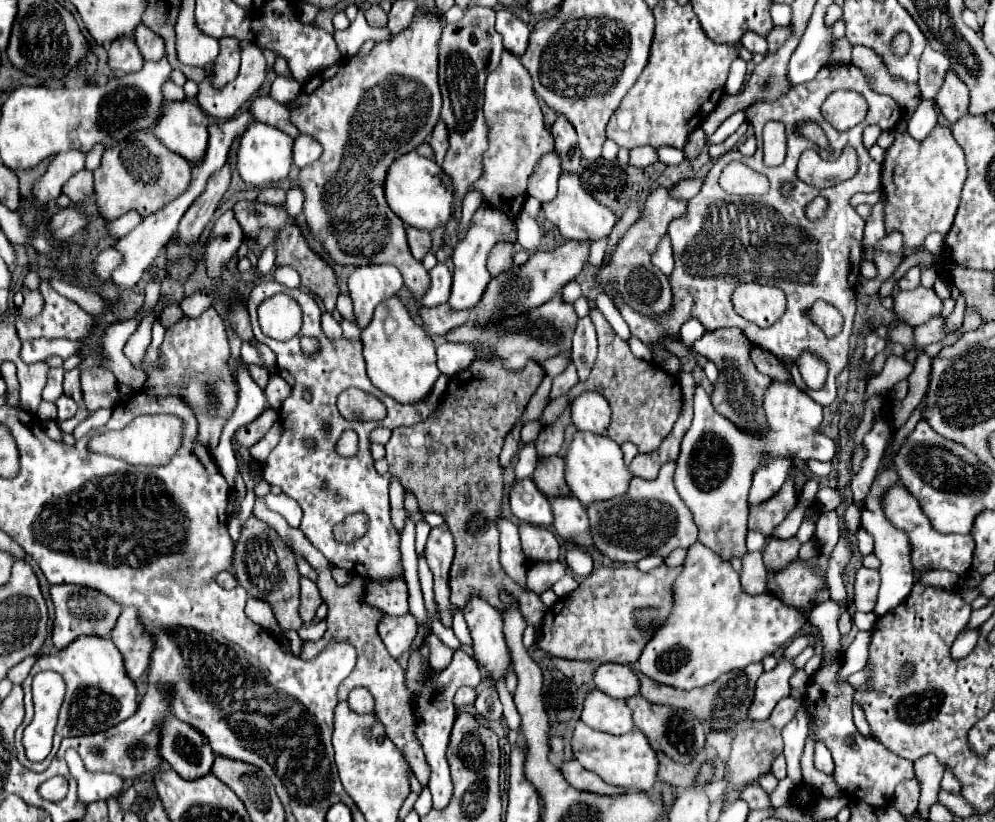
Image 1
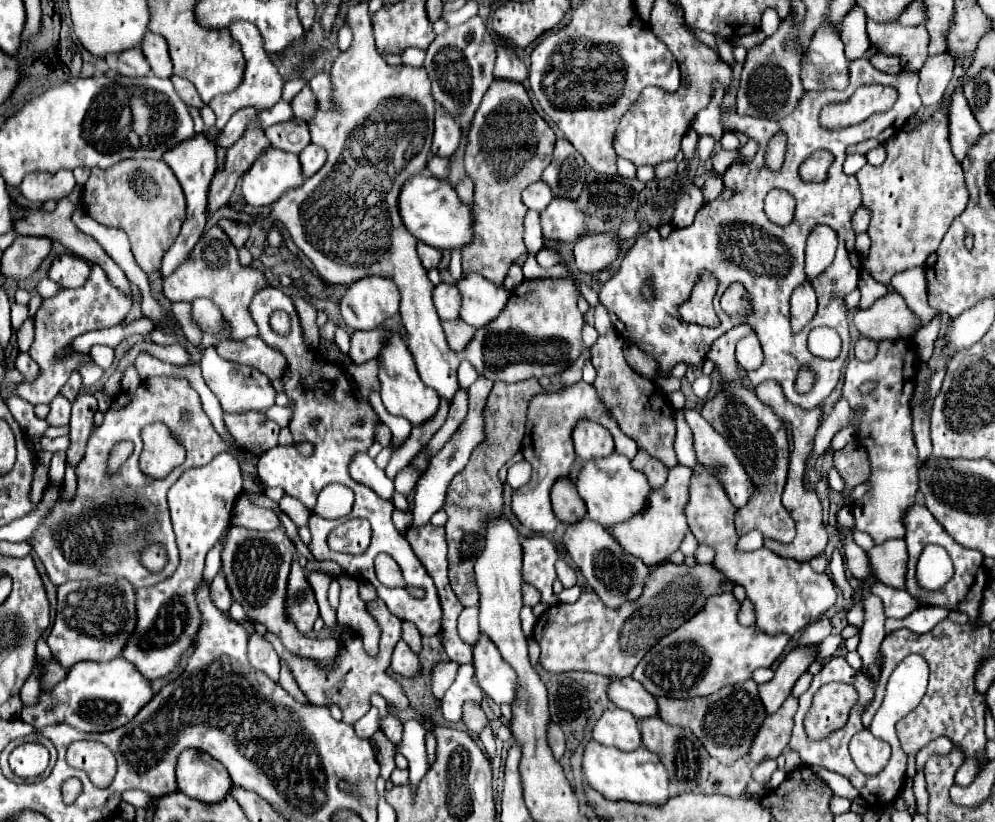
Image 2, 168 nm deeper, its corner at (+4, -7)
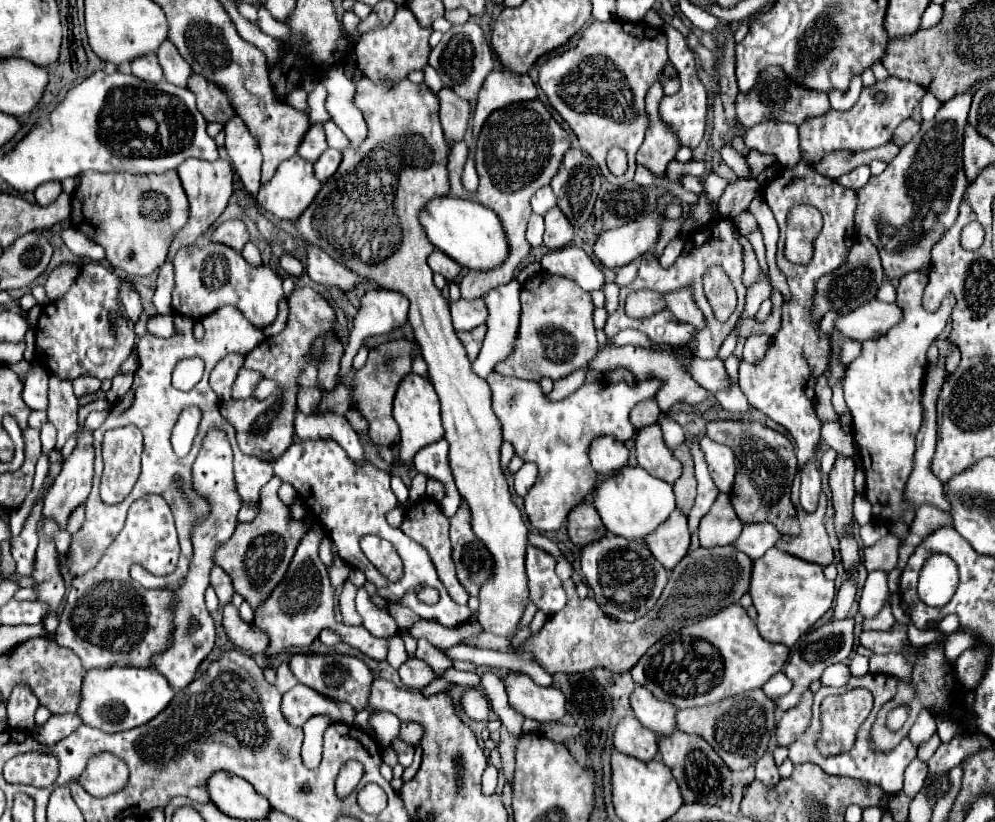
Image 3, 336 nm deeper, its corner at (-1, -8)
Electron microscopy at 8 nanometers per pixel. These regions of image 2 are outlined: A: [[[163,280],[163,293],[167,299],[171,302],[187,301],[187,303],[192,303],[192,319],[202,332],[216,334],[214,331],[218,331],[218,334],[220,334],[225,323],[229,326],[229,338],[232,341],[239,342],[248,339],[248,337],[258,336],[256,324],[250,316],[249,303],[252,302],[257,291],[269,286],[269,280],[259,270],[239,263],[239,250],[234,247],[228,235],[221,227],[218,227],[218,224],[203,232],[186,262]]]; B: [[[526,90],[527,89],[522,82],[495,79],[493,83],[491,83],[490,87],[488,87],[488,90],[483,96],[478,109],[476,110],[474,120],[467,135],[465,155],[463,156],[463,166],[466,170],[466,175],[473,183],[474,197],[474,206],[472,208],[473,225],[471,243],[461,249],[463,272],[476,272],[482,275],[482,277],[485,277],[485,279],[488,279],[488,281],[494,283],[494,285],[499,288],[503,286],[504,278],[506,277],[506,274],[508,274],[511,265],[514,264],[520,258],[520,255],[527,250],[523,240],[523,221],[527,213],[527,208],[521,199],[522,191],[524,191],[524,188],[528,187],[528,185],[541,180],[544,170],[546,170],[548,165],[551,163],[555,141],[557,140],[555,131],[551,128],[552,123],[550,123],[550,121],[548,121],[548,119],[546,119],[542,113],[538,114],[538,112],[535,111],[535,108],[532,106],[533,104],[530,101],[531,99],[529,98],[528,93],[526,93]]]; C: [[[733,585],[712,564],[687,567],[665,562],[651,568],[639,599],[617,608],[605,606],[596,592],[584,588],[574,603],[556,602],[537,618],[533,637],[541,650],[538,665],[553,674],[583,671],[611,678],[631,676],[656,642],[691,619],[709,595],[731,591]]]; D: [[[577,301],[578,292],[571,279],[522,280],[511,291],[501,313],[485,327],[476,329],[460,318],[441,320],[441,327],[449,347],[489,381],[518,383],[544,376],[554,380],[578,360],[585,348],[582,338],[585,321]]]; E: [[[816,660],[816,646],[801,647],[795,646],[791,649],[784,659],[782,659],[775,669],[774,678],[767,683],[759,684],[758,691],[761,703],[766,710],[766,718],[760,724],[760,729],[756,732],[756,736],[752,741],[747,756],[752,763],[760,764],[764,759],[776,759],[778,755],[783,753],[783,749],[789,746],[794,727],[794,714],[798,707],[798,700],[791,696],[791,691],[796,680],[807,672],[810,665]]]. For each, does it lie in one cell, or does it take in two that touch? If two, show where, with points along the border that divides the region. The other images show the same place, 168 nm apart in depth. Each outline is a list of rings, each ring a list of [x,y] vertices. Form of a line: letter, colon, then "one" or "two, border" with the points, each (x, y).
A: two, border (192, 303), (198, 297), (207, 298), (219, 310), (224, 322)
B: one
C: one
D: two, border (476, 329), (468, 342), (460, 354)
E: two, border (790, 696), (771, 714), (767, 715)

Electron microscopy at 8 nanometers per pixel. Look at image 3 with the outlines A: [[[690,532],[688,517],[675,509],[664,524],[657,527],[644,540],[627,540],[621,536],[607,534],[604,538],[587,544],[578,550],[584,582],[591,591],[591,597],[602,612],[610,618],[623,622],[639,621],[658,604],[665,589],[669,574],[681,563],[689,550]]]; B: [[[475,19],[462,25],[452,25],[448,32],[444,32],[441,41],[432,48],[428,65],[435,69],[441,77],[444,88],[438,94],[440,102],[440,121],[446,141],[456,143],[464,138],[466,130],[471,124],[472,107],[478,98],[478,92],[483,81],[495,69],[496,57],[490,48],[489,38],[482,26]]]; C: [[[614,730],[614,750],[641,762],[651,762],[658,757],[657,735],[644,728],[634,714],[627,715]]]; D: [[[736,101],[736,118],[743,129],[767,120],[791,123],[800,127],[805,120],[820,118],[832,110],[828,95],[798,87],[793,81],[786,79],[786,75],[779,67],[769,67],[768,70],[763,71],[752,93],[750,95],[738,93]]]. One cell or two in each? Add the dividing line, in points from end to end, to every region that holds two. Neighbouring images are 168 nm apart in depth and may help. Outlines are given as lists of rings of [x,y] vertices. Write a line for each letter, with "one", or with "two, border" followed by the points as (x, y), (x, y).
A: two, border (643, 540), (652, 555), (669, 573)
B: two, border (444, 85), (447, 84), (472, 106)
C: one
D: one

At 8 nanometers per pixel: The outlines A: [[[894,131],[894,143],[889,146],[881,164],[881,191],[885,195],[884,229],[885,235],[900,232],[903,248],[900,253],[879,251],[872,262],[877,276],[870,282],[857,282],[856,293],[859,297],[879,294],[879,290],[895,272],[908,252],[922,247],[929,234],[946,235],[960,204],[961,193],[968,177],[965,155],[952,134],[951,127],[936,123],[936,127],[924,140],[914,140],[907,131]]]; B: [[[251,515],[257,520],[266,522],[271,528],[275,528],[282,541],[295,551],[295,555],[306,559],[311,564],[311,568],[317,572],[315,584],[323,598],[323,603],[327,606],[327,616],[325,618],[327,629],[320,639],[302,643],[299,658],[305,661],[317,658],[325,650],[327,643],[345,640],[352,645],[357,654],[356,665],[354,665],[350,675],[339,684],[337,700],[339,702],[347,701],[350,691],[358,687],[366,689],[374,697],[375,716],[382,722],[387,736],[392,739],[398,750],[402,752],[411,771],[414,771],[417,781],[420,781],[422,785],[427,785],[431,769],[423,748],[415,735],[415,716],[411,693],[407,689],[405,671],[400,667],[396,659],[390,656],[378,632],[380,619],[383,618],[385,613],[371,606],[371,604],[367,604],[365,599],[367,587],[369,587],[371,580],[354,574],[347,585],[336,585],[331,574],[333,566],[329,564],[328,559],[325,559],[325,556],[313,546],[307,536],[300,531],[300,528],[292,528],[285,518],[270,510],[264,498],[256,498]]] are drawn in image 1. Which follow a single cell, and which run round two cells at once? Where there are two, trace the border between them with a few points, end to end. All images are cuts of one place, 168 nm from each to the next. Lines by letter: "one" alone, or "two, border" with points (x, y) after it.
A: one
B: one

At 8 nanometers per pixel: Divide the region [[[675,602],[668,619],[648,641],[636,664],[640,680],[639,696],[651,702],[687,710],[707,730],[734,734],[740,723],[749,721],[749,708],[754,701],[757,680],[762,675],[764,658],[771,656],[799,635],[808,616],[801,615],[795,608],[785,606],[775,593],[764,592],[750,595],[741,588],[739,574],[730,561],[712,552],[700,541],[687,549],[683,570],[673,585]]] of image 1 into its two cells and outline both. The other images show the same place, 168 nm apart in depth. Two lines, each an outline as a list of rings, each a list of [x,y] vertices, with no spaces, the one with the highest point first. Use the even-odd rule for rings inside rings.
[[[700,541],[687,549],[682,573],[676,577],[673,585],[673,594],[673,610],[652,640],[648,641],[636,668],[644,676],[679,690],[689,691],[707,686],[727,672],[746,668],[750,663],[761,662],[799,635],[808,619],[808,616],[801,615],[795,608],[785,606],[775,593],[767,591],[758,595],[748,594],[741,588],[739,574],[735,572],[730,561],[722,560],[722,557]]]
[[[761,662],[750,663],[749,666],[740,670],[732,670],[719,676],[716,681],[707,686],[698,687],[689,691],[679,690],[673,686],[660,684],[648,676],[644,676],[636,670],[640,680],[639,696],[651,702],[651,704],[661,704],[672,706],[680,710],[687,710],[695,716],[707,730],[724,731],[734,734],[740,723],[749,721],[749,708],[754,701],[757,680],[762,675],[763,664]]]

